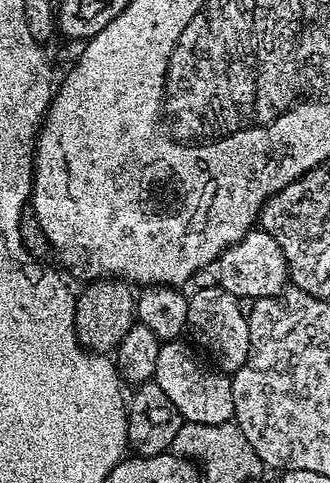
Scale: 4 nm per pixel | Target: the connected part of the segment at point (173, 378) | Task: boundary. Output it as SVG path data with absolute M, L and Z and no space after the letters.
M180 339L164 341L157 351L153 377L153 382L163 390L185 422L218 425L234 419L232 379L209 365L190 343Z

